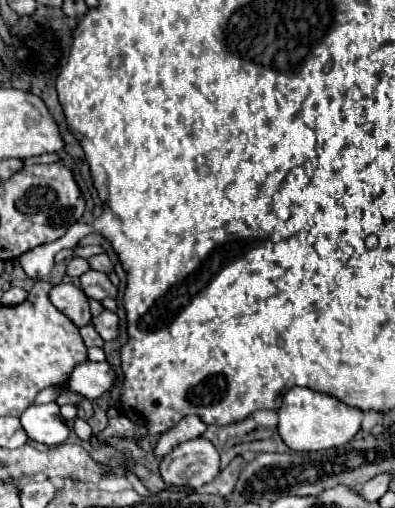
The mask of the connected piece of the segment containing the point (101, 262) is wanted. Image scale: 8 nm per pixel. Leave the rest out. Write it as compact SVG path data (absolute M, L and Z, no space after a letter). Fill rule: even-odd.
M105 253L91 257L91 259L89 259L89 265L91 265L91 269L101 271L101 273L111 273L111 271L113 271L113 263L111 263L109 255L105 255Z

